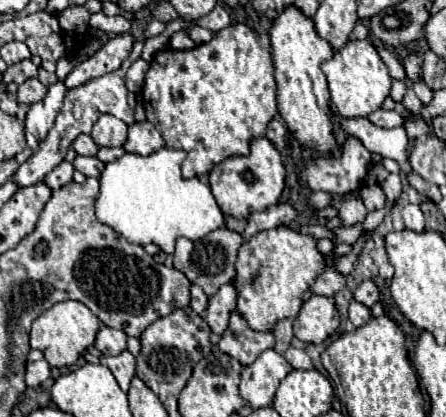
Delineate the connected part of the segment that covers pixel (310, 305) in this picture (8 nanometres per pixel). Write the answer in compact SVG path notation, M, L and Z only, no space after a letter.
M312 296L306 300L294 318L294 336L302 342L322 344L330 334L338 330L340 314L332 298Z

